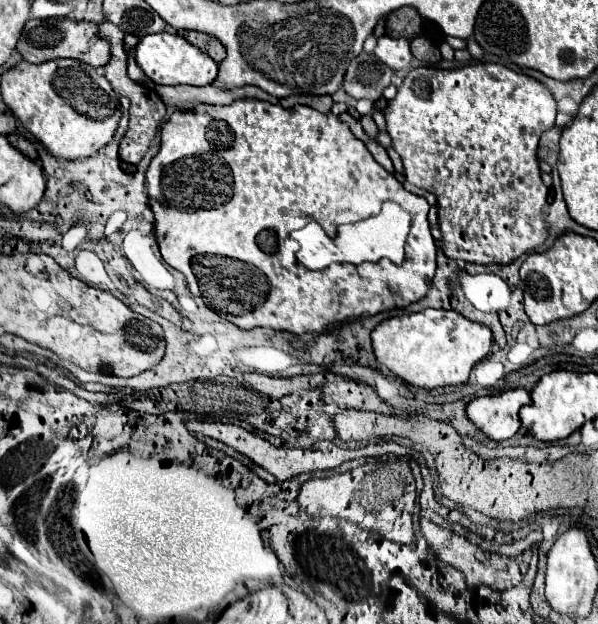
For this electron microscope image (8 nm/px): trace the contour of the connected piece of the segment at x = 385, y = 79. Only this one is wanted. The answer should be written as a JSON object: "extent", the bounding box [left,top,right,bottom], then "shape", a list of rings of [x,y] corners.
{"extent":[343,53,393,101],"shape":[[[361,53],[357,55],[345,73],[343,89],[353,97],[353,99],[369,99],[377,101],[383,97],[383,89],[391,85],[393,71],[381,63],[379,71],[379,59],[373,53]]]}

